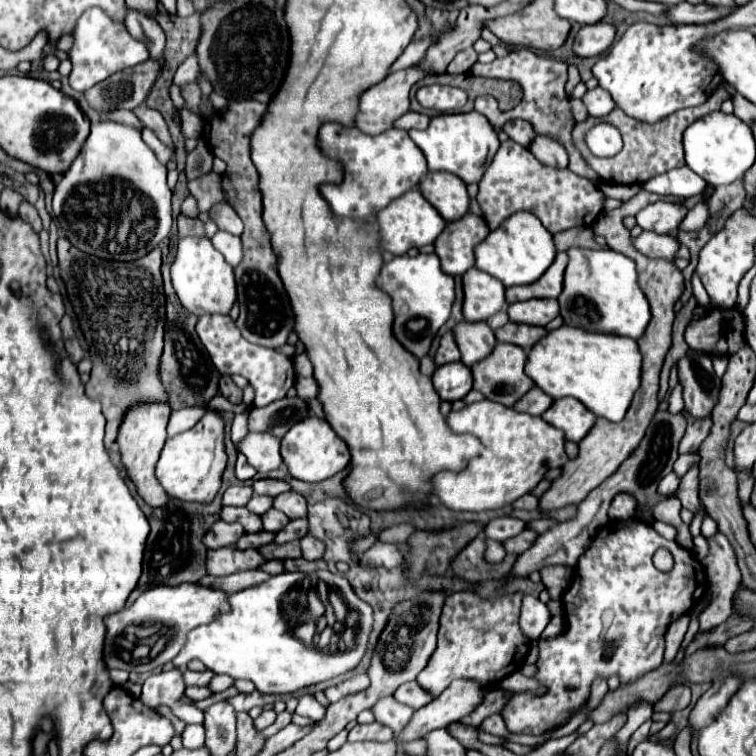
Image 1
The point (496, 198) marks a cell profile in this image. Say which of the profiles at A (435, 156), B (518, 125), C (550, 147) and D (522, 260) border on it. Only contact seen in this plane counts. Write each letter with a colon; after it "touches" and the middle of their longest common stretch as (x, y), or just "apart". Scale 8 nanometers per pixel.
A: touches (483, 174)
B: touches (519, 143)
C: touches (543, 162)
D: touches (529, 212)

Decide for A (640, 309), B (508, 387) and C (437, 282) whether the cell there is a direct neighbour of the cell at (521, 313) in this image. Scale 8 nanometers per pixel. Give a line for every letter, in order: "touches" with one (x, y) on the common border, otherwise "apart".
A: touches (558, 305)
B: apart
C: apart

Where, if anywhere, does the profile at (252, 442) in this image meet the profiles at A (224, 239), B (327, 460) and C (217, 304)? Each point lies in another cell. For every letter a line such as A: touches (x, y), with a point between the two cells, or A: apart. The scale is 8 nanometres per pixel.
A: apart
B: touches (280, 451)
C: apart

